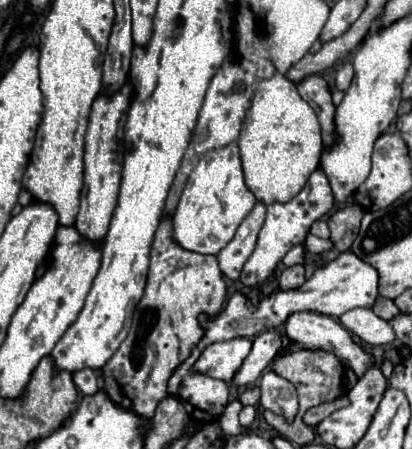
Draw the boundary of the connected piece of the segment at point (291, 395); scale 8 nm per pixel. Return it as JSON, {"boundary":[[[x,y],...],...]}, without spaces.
{"boundary":[[[265,372],[261,376],[261,406],[267,410],[273,410],[275,414],[285,416],[289,422],[297,414],[297,392],[295,386],[281,378],[275,372]]]}

